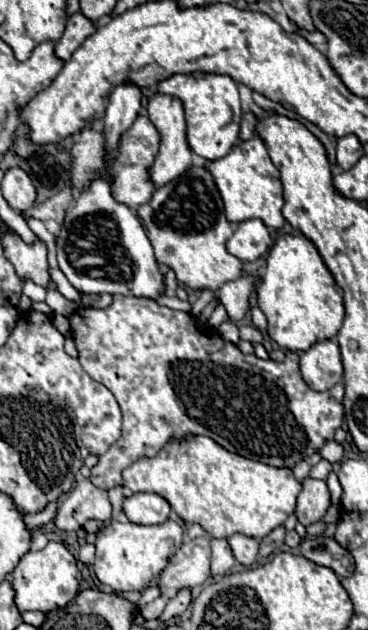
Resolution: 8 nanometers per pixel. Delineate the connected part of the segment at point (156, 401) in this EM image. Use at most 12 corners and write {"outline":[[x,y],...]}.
{"outline":[[187,312],[71,314],[121,438],[101,490],[171,440],[293,468],[343,424],[299,352],[245,356]]}

